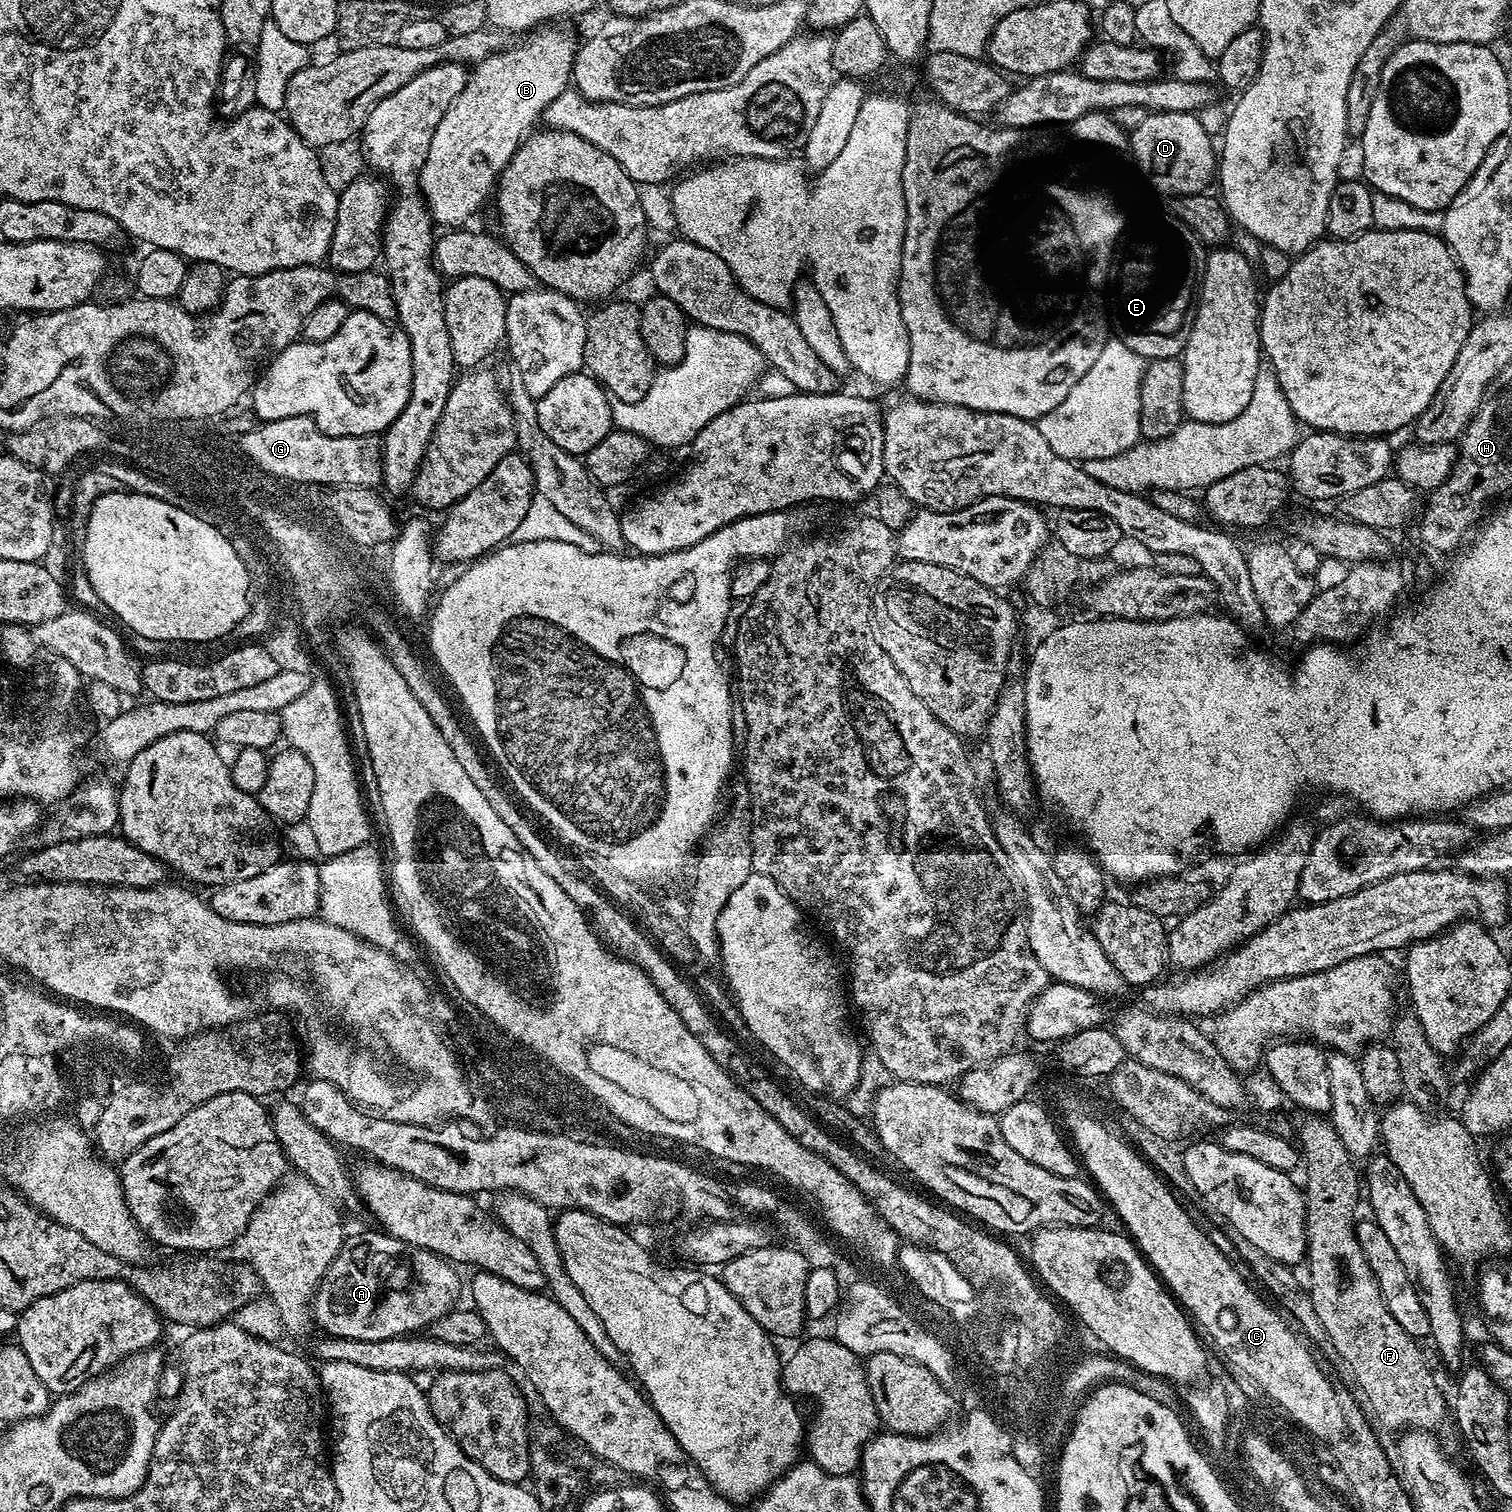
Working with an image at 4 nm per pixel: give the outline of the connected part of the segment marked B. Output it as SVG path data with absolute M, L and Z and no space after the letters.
M533 31L525 44L505 46L475 65L464 89L438 122L418 189L437 225L445 224L448 230L467 225L464 223L483 206L484 199L493 195L501 169L516 153L531 124L569 87L577 41L564 40L560 32L540 31Z

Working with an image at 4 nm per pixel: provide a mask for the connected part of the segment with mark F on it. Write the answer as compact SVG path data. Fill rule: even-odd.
M1304 1114L1300 1120L1300 1140L1298 1147L1303 1159L1308 1164L1308 1177L1302 1180L1302 1191L1306 1205L1308 1222L1308 1280L1312 1283L1310 1295L1314 1302L1316 1320L1324 1327L1332 1348L1344 1359L1346 1367L1352 1371L1356 1384L1360 1387L1359 1395L1366 1401L1367 1407L1377 1412L1388 1424L1412 1424L1408 1426L1432 1426L1440 1424L1444 1415L1449 1415L1450 1404L1444 1401L1432 1372L1428 1369L1428 1360L1419 1348L1417 1337L1406 1334L1398 1322L1394 1322L1394 1314L1386 1310L1386 1302L1382 1298L1382 1290L1374 1278L1374 1270L1370 1270L1370 1262L1366 1262L1366 1254L1356 1237L1356 1195L1361 1195L1362 1180L1356 1177L1357 1165L1342 1144L1334 1125L1324 1114Z

